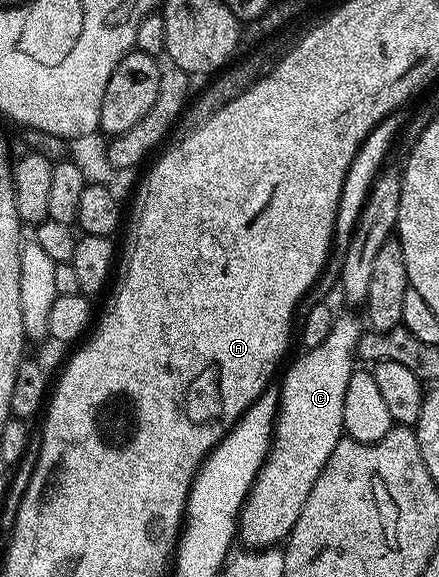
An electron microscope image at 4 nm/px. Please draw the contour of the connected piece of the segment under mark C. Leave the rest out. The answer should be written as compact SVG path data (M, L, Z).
M338 315L327 338L319 346L305 348L279 380L280 407L269 453L250 486L239 517L239 540L246 549L271 548L288 537L303 510L303 502L307 502L307 494L311 494L311 486L315 486L315 478L319 478L327 458L331 458L331 450L343 438L343 394L347 394L347 382L355 371L355 349L363 335L363 320L357 316Z

